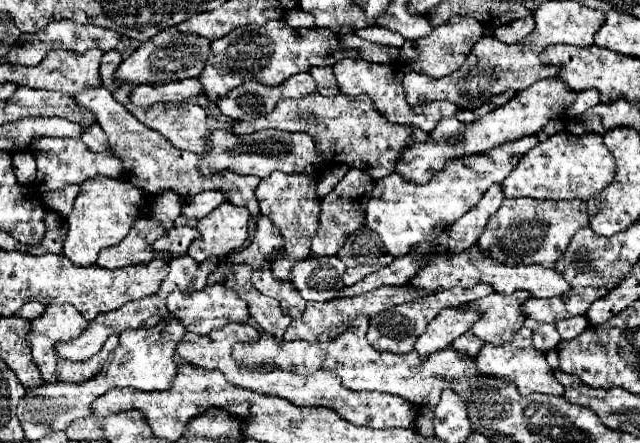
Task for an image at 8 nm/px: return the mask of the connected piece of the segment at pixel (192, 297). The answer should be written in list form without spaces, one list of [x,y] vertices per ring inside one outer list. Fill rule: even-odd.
[[[213,284],[213,286],[207,286],[205,290],[199,290],[199,292],[173,292],[167,296],[167,310],[173,318],[177,318],[189,332],[195,332],[195,334],[205,334],[209,330],[215,330],[215,328],[221,328],[229,322],[247,322],[251,316],[249,316],[249,306],[245,304],[245,300],[241,300],[237,296],[237,292],[225,288],[223,284]]]

